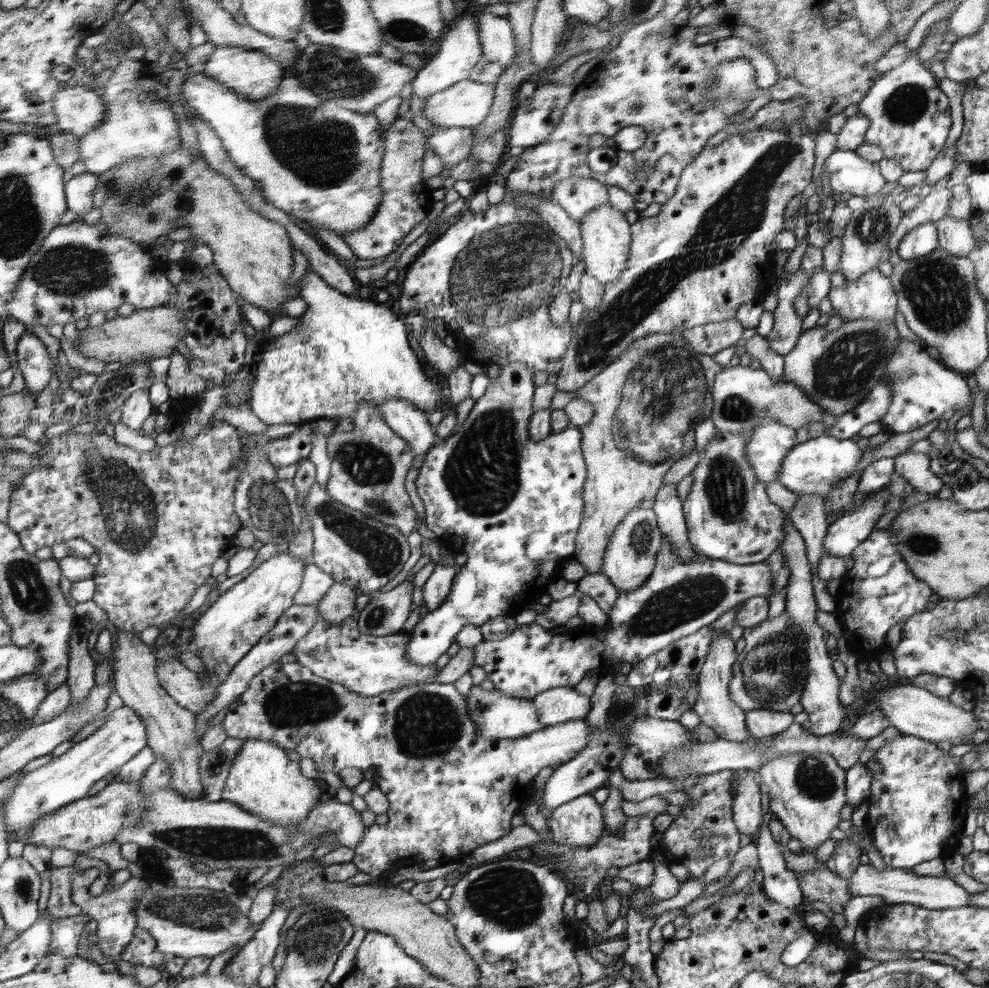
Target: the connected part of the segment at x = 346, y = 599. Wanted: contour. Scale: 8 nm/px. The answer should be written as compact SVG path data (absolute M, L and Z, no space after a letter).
M341 582L332 583L316 608L322 619L340 624L354 612L357 596L354 587Z

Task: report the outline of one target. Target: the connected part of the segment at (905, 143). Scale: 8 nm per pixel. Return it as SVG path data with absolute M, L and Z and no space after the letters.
M917 53L893 70L880 74L857 108L857 114L870 120L865 143L882 148L884 158L900 164L904 173L926 170L942 150L951 126L948 97Z

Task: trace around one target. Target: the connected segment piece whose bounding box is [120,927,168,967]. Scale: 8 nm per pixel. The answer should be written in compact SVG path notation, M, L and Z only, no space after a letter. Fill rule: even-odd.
M136 927L134 938L128 942L124 952L120 954L122 961L140 964L149 967L158 967L164 964L168 958L164 952L160 952L156 940L148 930Z

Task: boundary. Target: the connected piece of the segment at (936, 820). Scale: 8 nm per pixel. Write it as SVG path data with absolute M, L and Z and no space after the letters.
M904 733L878 749L873 759L880 764L880 770L874 772L871 779L870 795L866 801L869 812L863 828L870 832L870 838L874 840L887 868L912 869L924 862L956 854L970 799L962 789L965 774L957 765L957 760L932 741Z

